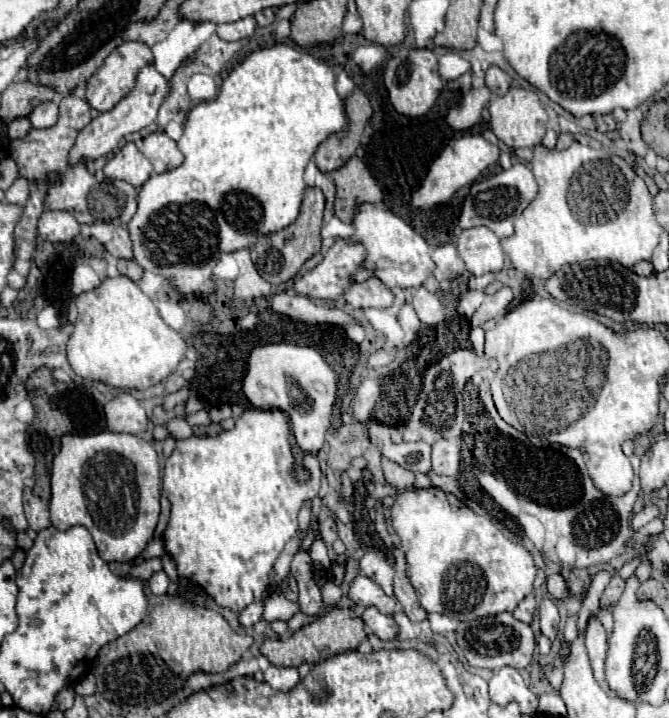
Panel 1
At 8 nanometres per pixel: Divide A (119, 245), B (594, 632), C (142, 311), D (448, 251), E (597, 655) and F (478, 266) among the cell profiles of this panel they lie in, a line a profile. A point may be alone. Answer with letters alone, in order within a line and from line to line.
A
B E
C
D
F

